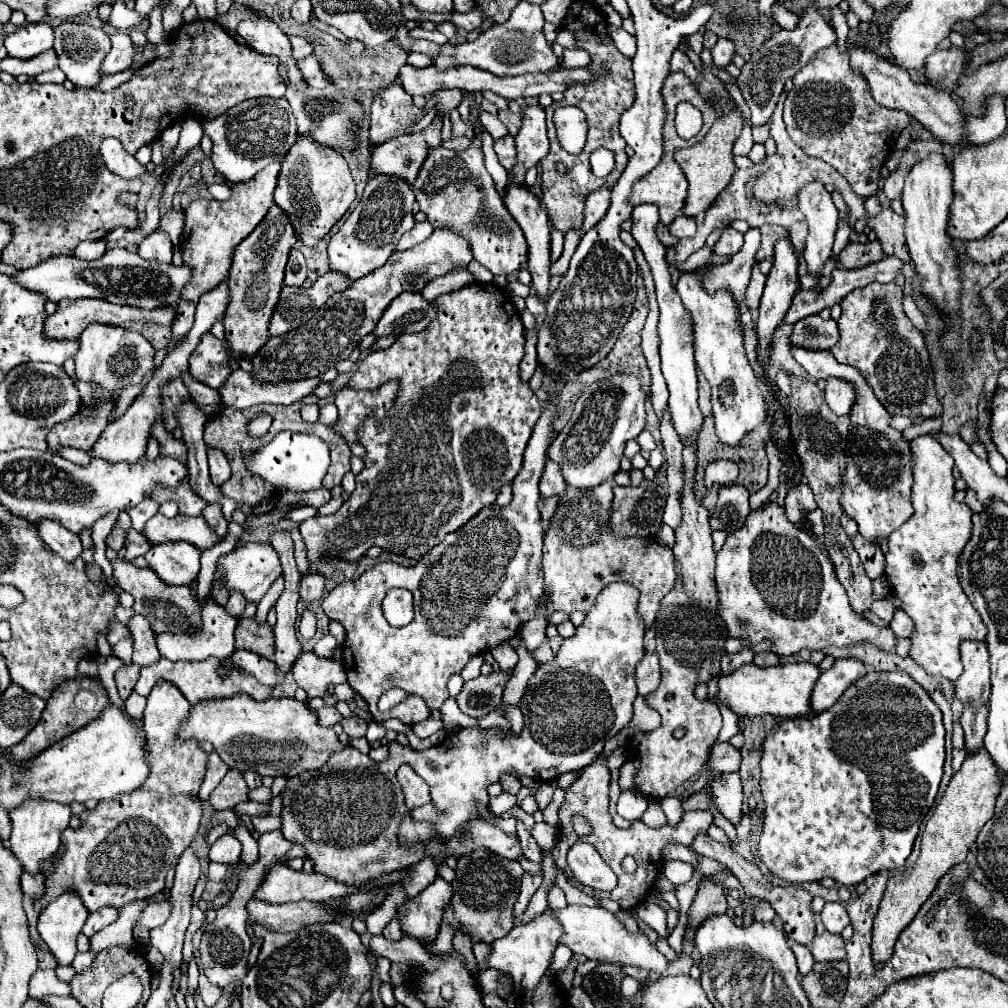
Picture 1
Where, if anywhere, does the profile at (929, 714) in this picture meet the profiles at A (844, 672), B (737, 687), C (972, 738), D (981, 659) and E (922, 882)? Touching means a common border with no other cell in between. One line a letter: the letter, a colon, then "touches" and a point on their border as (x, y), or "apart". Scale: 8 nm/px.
A: touches (839, 696)
B: touches (792, 718)
C: apart
D: apart
E: touches (929, 814)

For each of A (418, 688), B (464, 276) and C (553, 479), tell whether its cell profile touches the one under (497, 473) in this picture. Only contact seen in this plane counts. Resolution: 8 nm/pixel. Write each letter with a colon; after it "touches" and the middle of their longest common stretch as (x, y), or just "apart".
A: touches (455, 530)
B: touches (452, 291)
C: apart

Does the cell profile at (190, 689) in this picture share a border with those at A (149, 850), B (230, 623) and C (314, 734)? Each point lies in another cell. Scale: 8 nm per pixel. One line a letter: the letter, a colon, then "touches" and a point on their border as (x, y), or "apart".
A: touches (175, 687)
B: touches (192, 660)
C: touches (230, 695)

